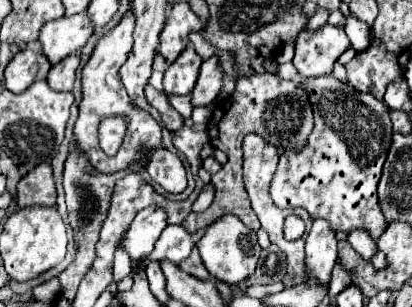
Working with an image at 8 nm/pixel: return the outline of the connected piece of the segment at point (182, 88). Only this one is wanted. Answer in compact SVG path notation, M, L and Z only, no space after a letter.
M189 45L165 71L165 91L175 95L189 95L193 91L193 83L197 81L197 71L201 67L201 57Z

